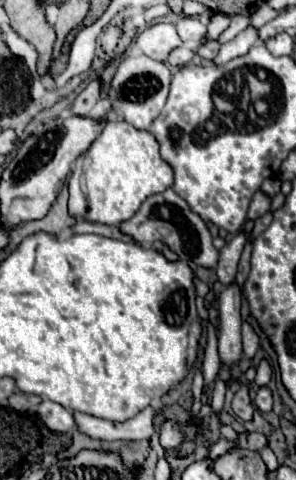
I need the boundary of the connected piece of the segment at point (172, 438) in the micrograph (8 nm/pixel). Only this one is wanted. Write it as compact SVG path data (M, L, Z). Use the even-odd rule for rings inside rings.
M166 422L166 424L162 426L162 432L160 432L160 444L162 444L166 450L178 448L182 440L184 440L182 428L176 428L172 422Z

